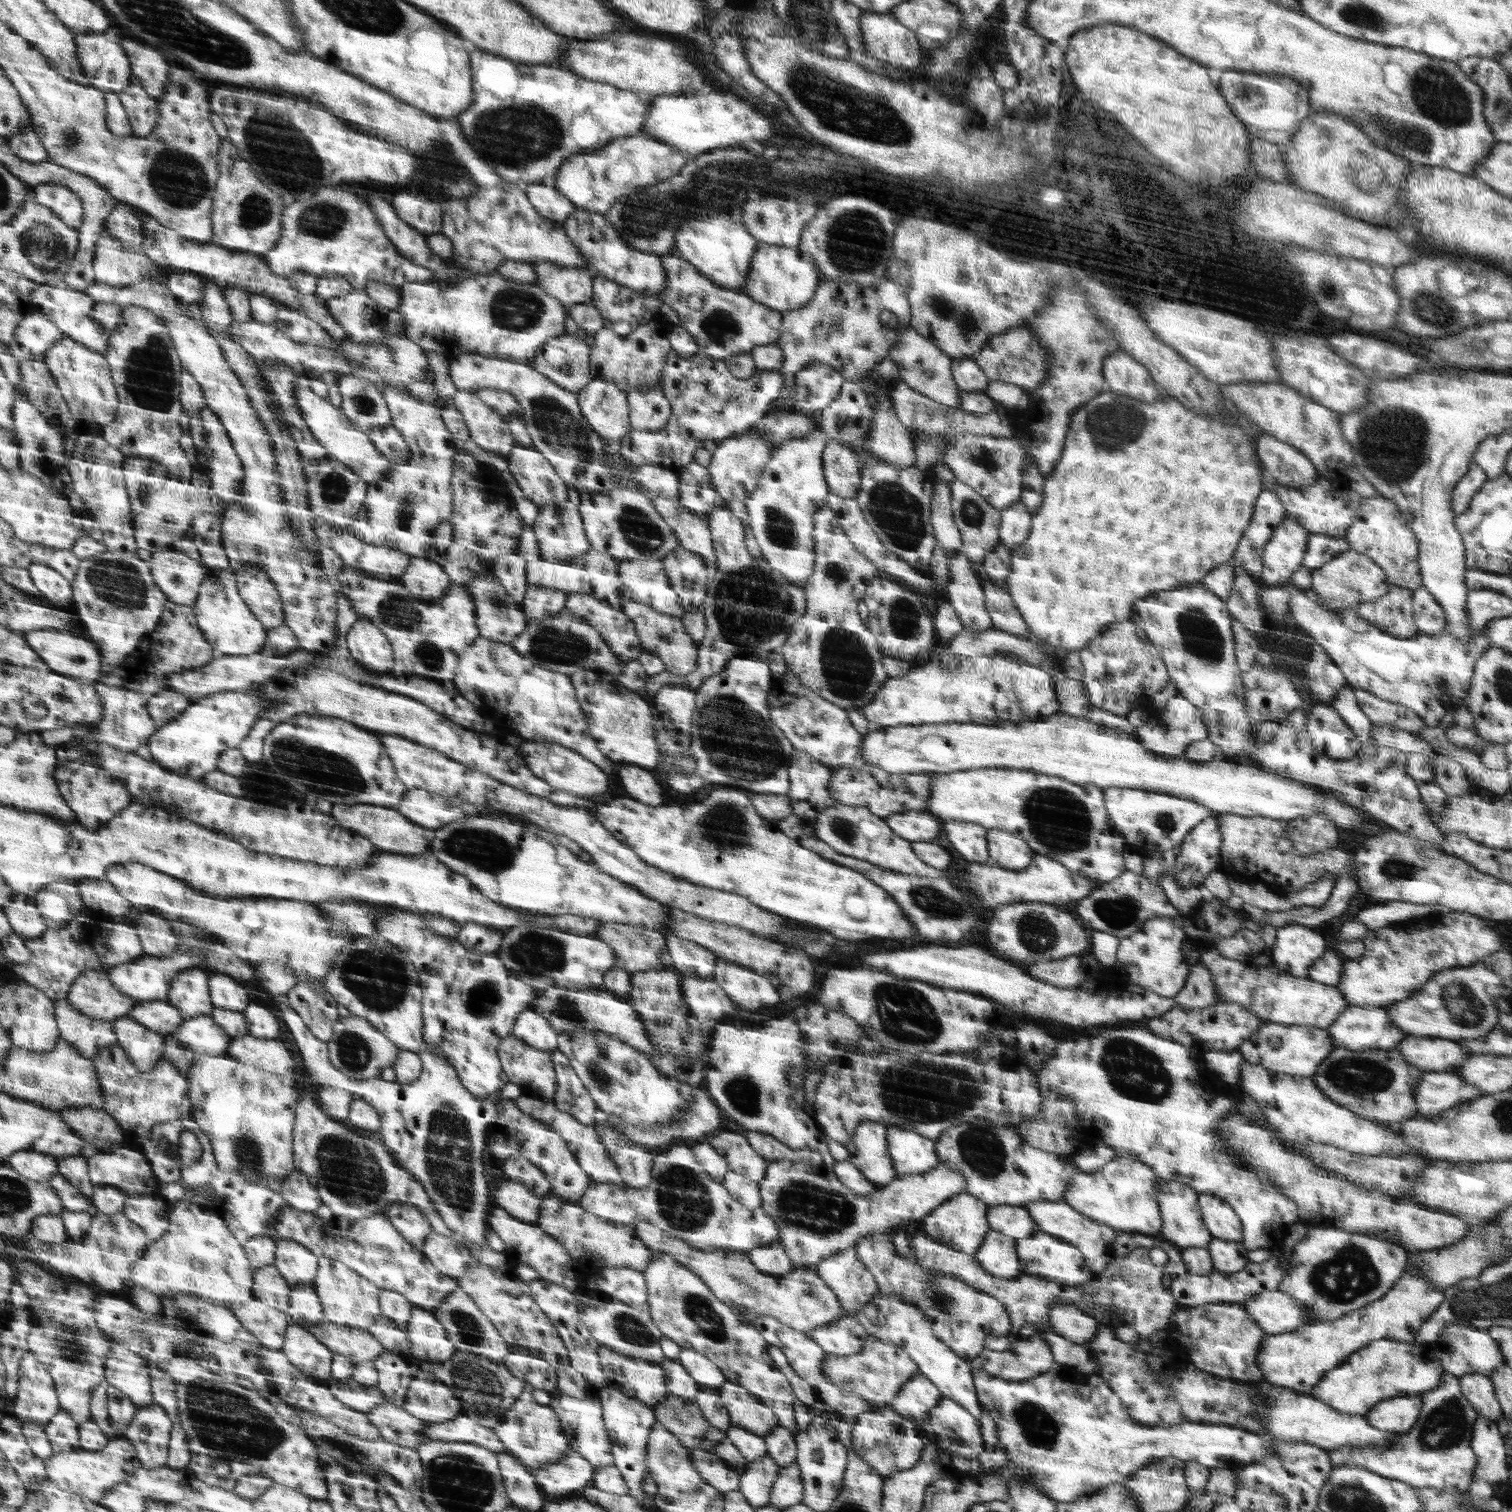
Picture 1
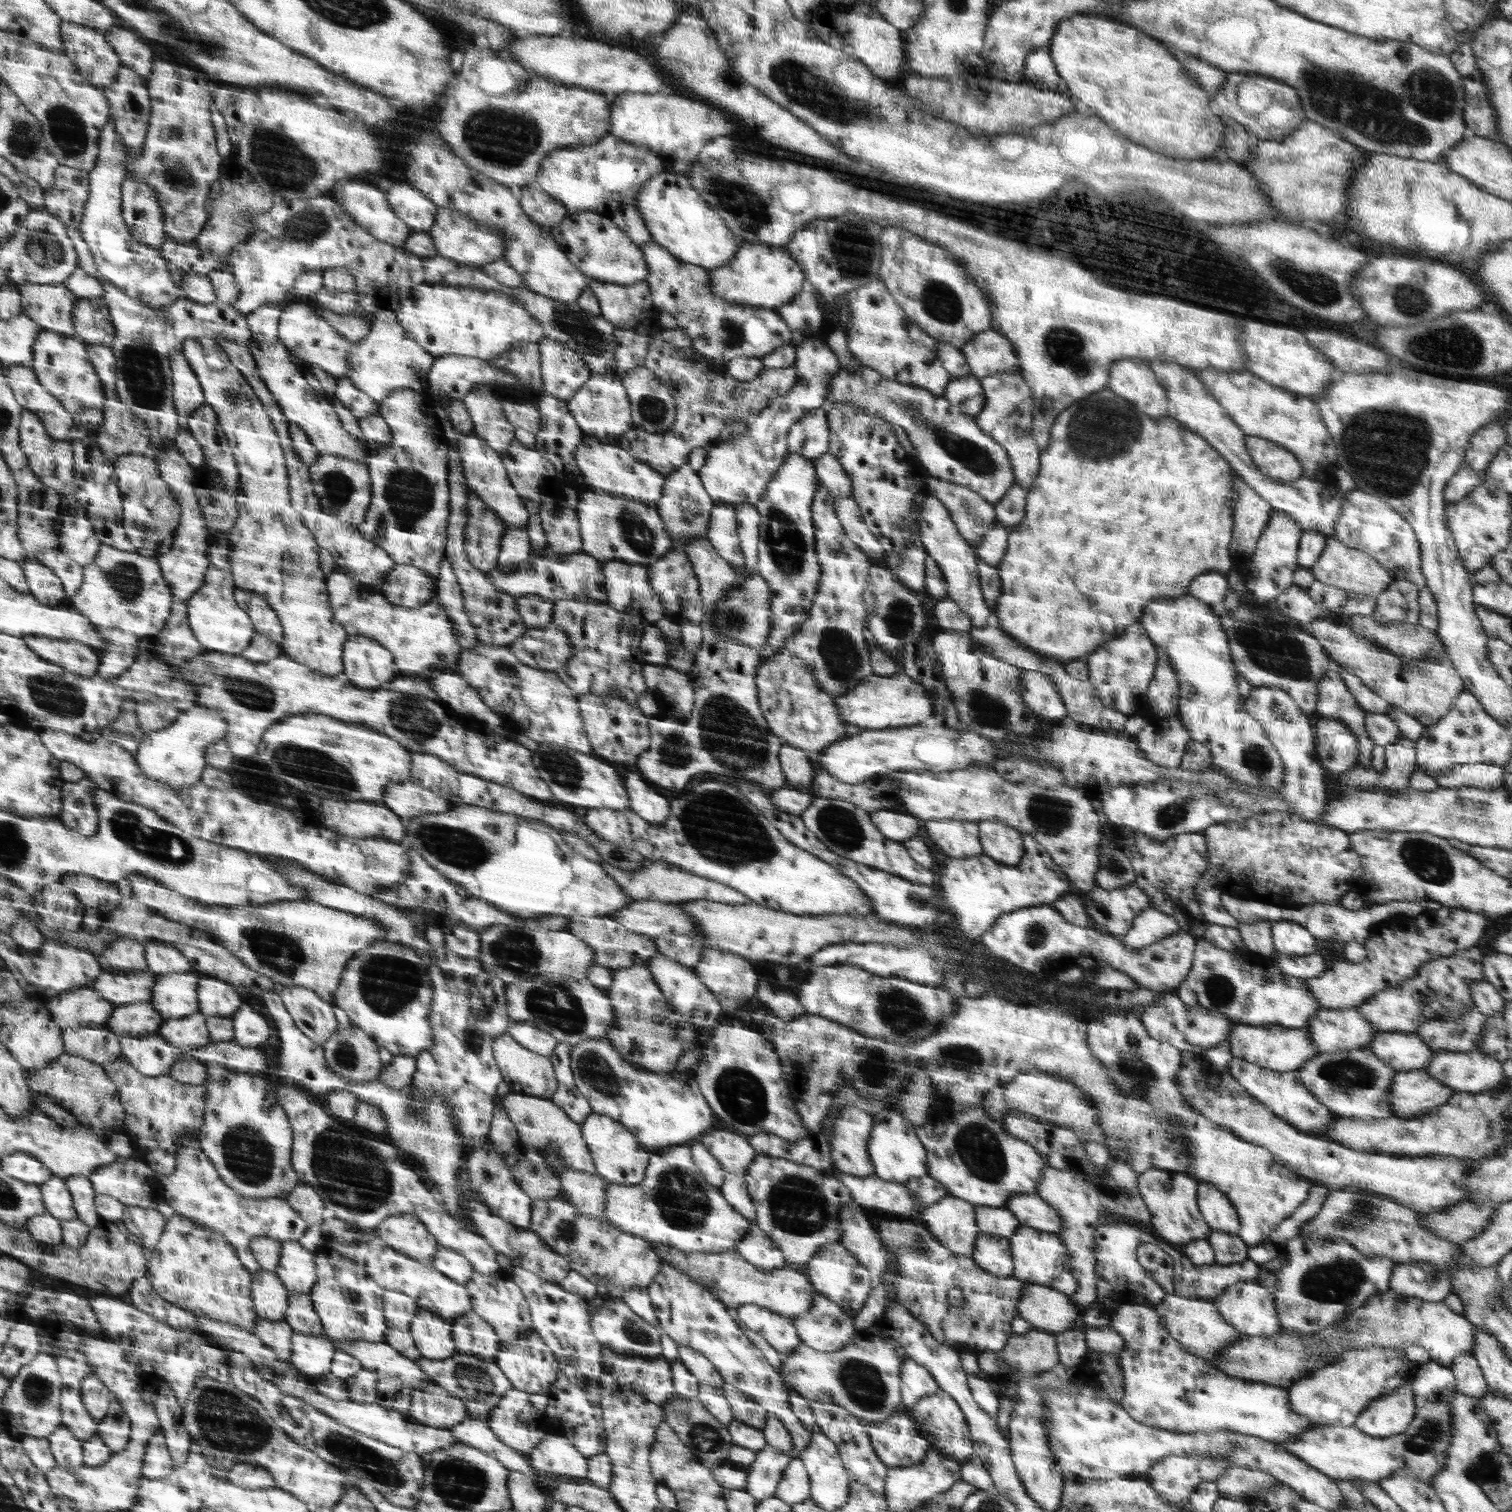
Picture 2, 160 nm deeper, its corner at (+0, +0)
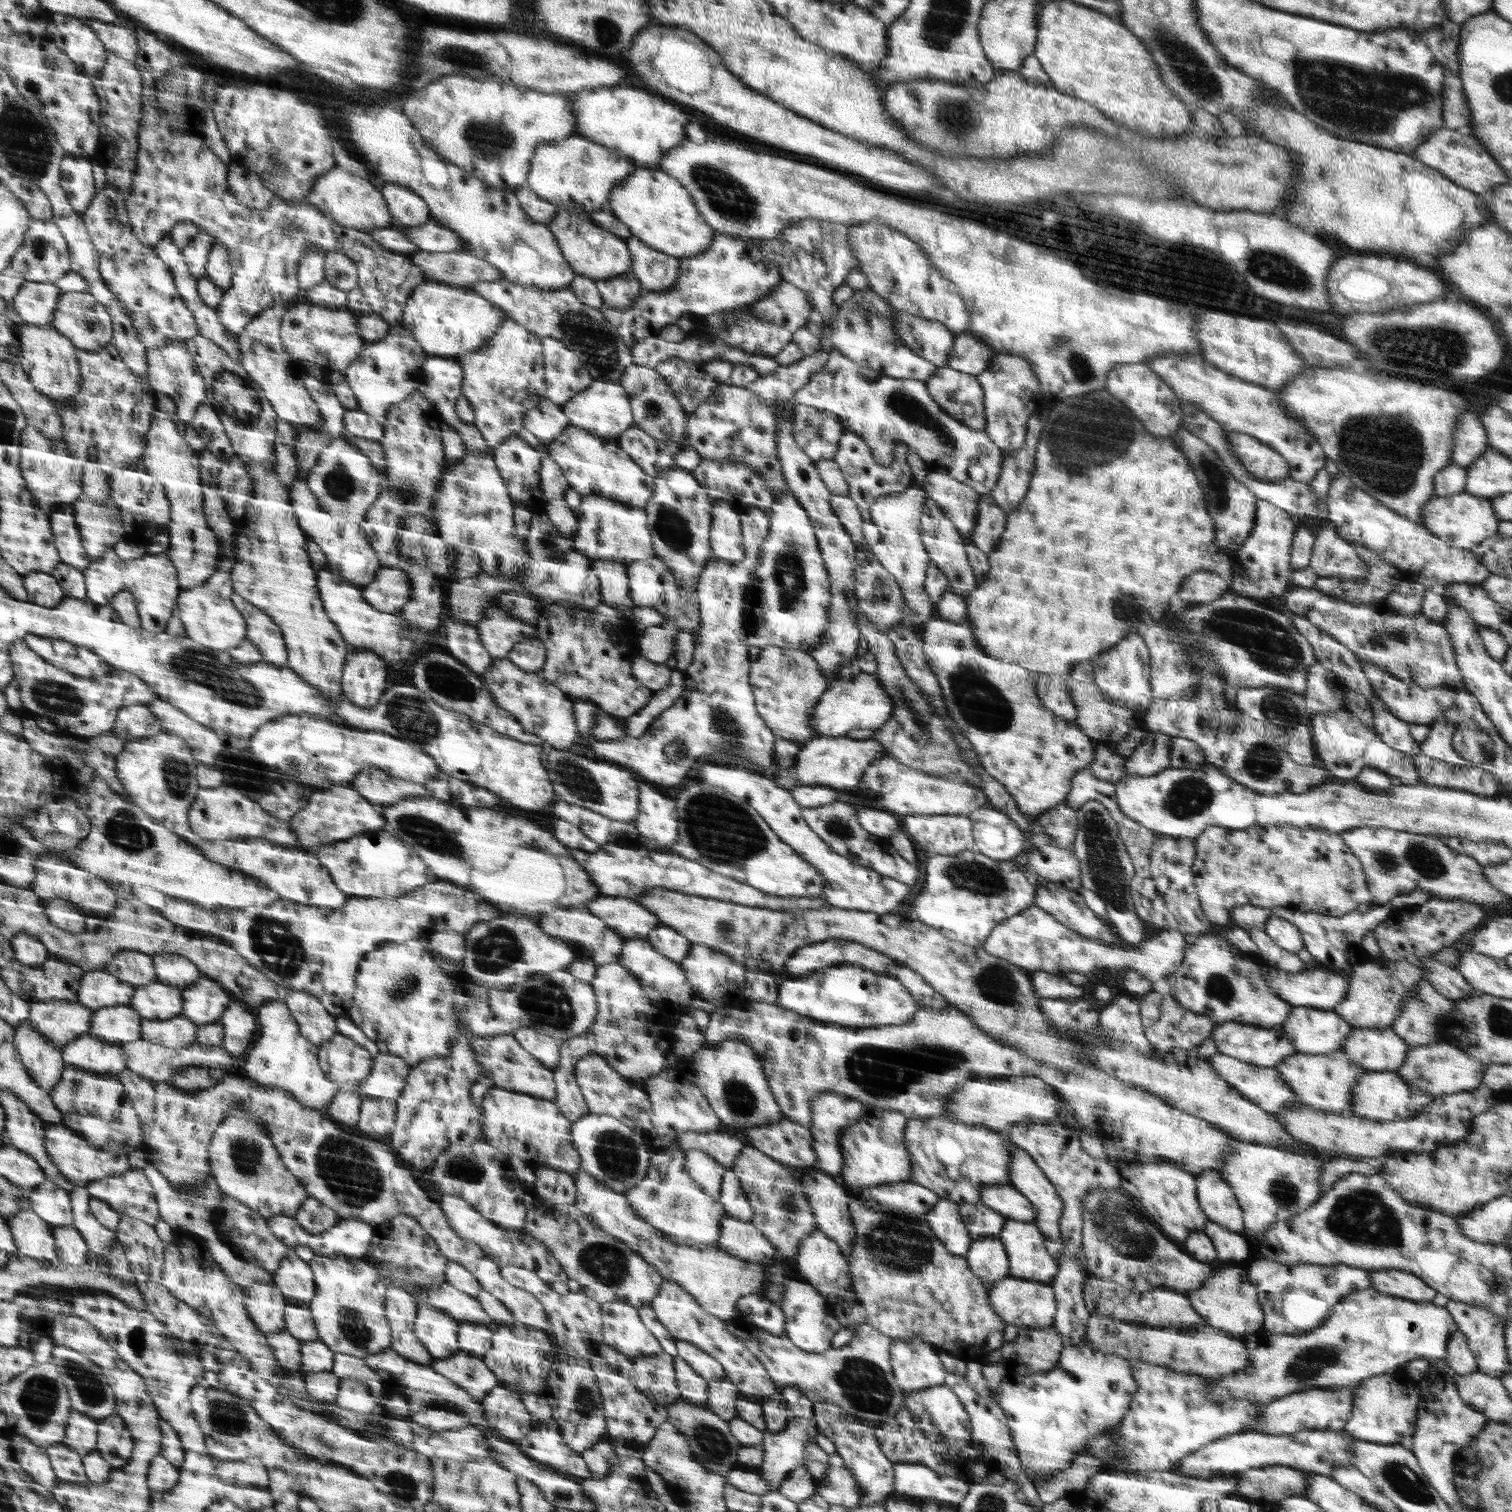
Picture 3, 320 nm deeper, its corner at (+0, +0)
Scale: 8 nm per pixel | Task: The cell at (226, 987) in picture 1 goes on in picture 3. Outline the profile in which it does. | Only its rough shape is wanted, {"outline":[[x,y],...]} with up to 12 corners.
{"outline":[[208,976],[183,993],[182,1015],[200,1026],[220,1022],[233,1001]]}

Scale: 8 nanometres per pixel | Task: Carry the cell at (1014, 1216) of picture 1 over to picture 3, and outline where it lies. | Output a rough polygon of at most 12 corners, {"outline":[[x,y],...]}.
{"outline":[[981,1202],[961,1203],[973,1242],[998,1236],[1005,1215]]}

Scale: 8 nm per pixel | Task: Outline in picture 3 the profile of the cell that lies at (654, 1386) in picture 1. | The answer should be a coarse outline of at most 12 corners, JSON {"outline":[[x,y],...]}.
{"outline":[[606,1344],[598,1354],[668,1407],[682,1399],[671,1354],[630,1360]]}

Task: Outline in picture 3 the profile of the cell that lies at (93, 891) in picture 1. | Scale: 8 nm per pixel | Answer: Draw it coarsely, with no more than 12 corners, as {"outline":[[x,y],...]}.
{"outline":[[44,855],[32,888],[108,914],[118,894],[76,863]]}

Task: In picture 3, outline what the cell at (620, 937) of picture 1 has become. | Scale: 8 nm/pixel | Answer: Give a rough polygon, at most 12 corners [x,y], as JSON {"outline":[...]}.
{"outline":[[584,905],[548,911],[546,934],[616,963],[624,935]]}

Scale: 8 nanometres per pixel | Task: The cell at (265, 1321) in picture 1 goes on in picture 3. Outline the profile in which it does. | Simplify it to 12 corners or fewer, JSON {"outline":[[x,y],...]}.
{"outline":[[285,1329],[266,1334],[279,1366],[301,1368],[302,1342]]}

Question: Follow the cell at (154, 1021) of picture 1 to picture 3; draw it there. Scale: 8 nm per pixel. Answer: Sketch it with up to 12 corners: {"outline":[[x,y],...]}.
{"outline":[[128,1005],[97,1009],[90,1034],[112,1045],[143,1039]]}

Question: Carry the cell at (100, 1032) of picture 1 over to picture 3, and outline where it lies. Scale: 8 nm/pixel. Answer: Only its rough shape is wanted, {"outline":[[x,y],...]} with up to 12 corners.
{"outline":[[90,1033],[64,1051],[68,1067],[110,1076],[129,1068],[124,1045]]}

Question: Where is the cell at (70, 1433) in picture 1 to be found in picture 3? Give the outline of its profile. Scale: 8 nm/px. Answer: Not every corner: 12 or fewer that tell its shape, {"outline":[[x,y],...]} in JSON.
{"outline":[[52,1446],[60,1480],[88,1482],[84,1458],[70,1446]]}

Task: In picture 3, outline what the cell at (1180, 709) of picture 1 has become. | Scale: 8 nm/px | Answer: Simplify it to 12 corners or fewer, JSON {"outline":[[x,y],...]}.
{"outline":[[1156,730],[1125,760],[1125,776],[1170,767],[1171,737]]}

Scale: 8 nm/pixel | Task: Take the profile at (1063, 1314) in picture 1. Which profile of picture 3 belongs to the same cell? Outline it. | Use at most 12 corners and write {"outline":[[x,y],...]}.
{"outline":[[1008,1276],[989,1303],[1006,1325],[1053,1326],[1056,1292]]}

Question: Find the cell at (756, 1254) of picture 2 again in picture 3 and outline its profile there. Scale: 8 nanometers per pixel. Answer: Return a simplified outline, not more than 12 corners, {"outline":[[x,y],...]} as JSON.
{"outline":[[721,1220],[717,1247],[764,1266],[776,1264],[773,1243],[751,1221]]}

